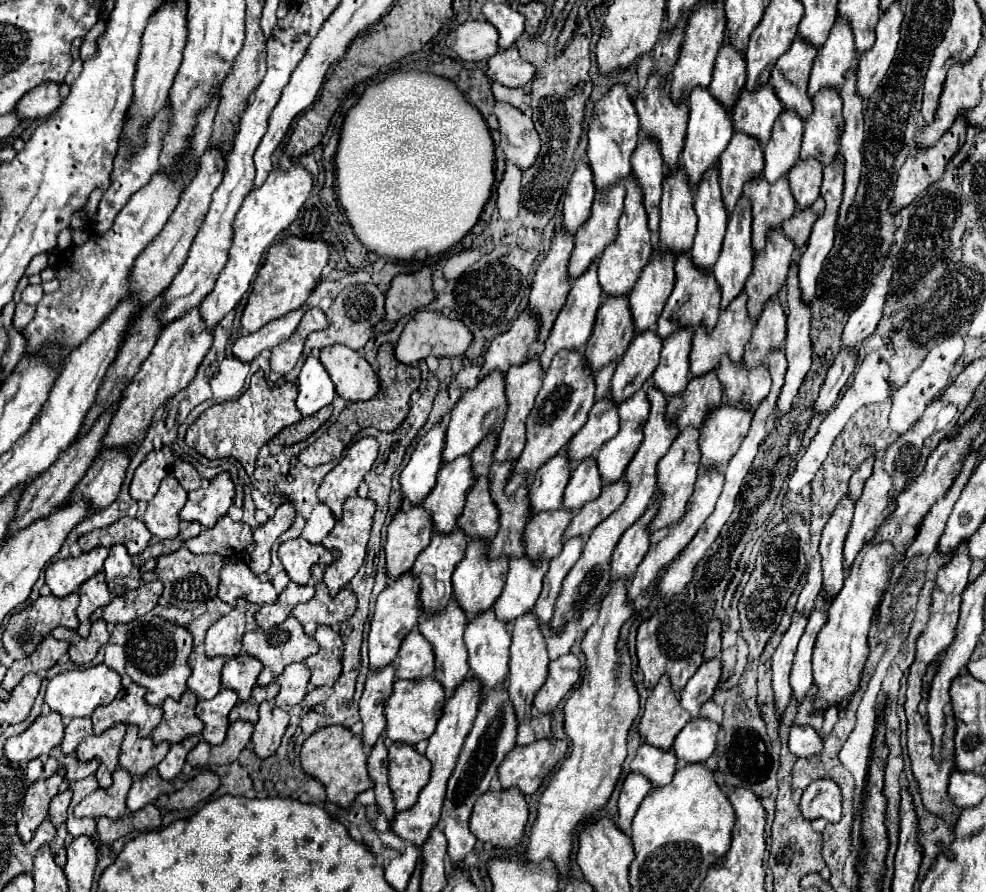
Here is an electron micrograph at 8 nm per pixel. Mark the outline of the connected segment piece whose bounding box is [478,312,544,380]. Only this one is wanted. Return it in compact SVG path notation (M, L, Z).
M528 312L520 314L508 332L492 340L484 356L484 366L478 378L482 380L494 370L500 370L502 374L506 374L508 368L520 366L526 360L540 356L544 350L544 344L538 342L536 332L538 332L538 322Z

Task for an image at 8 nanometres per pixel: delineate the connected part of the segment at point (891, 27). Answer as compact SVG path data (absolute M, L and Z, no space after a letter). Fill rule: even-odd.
M892 4L886 14L880 16L880 22L876 26L876 44L872 50L860 54L860 68L858 68L858 94L864 102L868 102L880 82L884 80L900 40L900 22L902 22L902 10L900 4Z

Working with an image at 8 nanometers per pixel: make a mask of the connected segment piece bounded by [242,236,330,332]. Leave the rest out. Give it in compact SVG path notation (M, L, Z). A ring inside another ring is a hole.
M290 236L278 244L272 244L254 280L246 308L242 312L242 328L248 332L256 332L264 324L300 308L314 290L314 286L318 284L320 272L328 264L328 258L330 246L324 240L304 240L298 236Z

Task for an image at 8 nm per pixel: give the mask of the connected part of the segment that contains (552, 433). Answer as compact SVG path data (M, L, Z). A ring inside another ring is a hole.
M558 352L552 360L544 384L536 396L536 404L526 420L526 448L512 468L504 494L510 496L518 488L526 486L540 466L556 456L588 420L588 412L594 404L594 376L584 376L584 372L580 372L580 356L582 354L576 352Z

